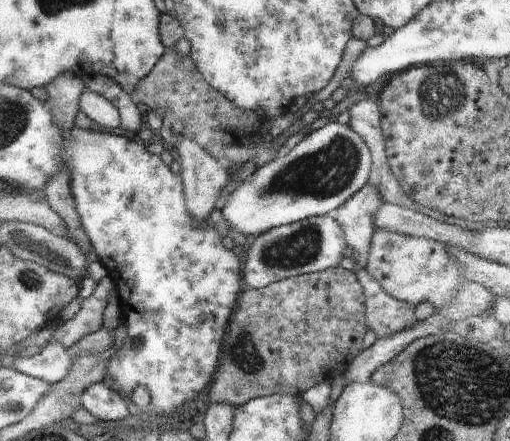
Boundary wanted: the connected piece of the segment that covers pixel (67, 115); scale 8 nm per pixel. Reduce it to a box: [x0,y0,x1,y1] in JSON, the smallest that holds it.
[44,71,85,131]

